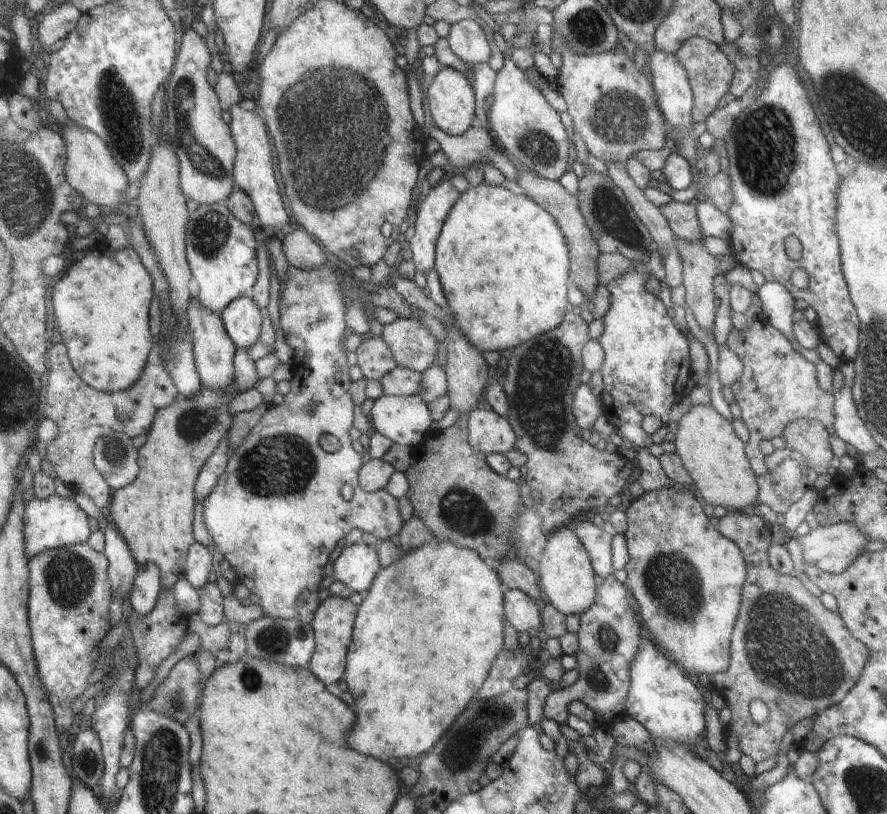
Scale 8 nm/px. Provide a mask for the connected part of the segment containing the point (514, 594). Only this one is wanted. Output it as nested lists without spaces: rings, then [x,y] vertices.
[[[514,588],[505,590],[504,615],[510,624],[519,633],[530,632],[532,629],[540,630],[541,612],[540,605],[522,590]]]

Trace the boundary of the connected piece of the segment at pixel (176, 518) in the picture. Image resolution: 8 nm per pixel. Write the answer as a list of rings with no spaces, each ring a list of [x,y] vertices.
[[[234,386],[224,390],[210,390],[204,387],[202,394],[194,398],[182,398],[174,405],[160,410],[152,432],[146,444],[140,449],[140,475],[135,482],[116,492],[112,500],[110,520],[120,526],[130,548],[141,568],[156,564],[162,574],[162,586],[165,590],[175,591],[178,582],[188,579],[187,558],[192,546],[196,545],[194,536],[194,518],[196,518],[196,486],[200,474],[208,460],[220,448],[222,440],[230,435],[233,417],[230,416],[230,402],[239,394]]]

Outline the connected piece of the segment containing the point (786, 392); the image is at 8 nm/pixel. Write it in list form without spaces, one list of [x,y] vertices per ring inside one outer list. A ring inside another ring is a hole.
[[[764,317],[754,320],[746,330],[732,326],[726,346],[742,362],[744,372],[731,386],[734,399],[742,410],[742,422],[748,428],[746,456],[756,476],[768,472],[760,444],[780,437],[790,422],[798,418],[818,420],[824,427],[835,425],[836,412],[833,392],[822,390],[817,382],[814,365],[794,350],[786,334],[782,334]]]

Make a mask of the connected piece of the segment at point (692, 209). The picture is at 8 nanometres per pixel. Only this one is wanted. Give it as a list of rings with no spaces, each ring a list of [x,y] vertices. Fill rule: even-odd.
[[[668,202],[661,207],[664,218],[667,219],[668,225],[676,239],[684,242],[700,242],[704,246],[706,236],[702,234],[702,228],[697,218],[697,208],[695,202]]]

